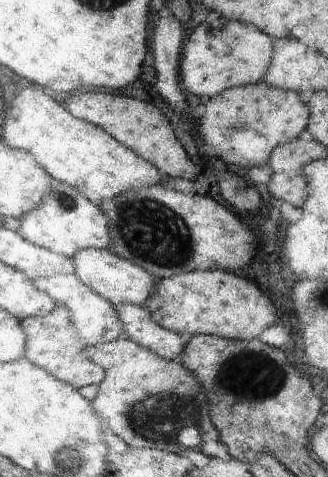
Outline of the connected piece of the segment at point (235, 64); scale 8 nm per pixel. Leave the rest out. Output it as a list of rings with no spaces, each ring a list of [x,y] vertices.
[[[225,19],[201,23],[199,27],[193,29],[189,41],[185,43],[185,53],[179,65],[183,87],[195,93],[197,97],[213,97],[229,87],[255,83],[267,69],[271,47],[273,47],[271,37],[267,37],[265,33],[251,25]]]

